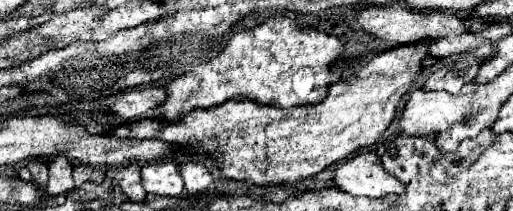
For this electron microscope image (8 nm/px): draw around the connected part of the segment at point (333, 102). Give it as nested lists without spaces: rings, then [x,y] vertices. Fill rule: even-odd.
[[[420,41],[420,43],[410,43],[410,45],[400,45],[400,47],[394,47],[394,49],[388,49],[388,51],[382,51],[378,55],[372,57],[370,63],[366,63],[358,73],[354,73],[352,77],[336,83],[336,85],[330,85],[328,87],[328,95],[320,101],[320,103],[314,103],[314,105],[302,105],[302,107],[292,107],[292,109],[282,109],[282,107],[272,107],[272,105],[260,105],[260,103],[254,103],[254,101],[248,101],[248,99],[242,99],[242,101],[228,101],[228,103],[222,103],[222,105],[216,105],[216,107],[210,107],[210,109],[204,109],[204,111],[190,111],[182,121],[176,121],[176,123],[162,123],[158,119],[142,119],[142,121],[136,121],[136,123],[128,123],[128,125],[122,125],[114,131],[110,131],[112,135],[116,137],[140,137],[140,139],[162,139],[162,141],[168,141],[168,143],[174,143],[174,145],[186,145],[186,147],[194,147],[194,149],[200,149],[200,151],[206,151],[210,155],[214,155],[218,167],[222,169],[224,177],[228,179],[236,179],[236,181],[250,181],[250,183],[258,183],[258,185],[296,185],[296,183],[302,183],[304,179],[320,173],[322,169],[338,163],[340,159],[346,159],[350,157],[356,149],[362,149],[362,147],[368,147],[372,143],[376,143],[382,133],[386,131],[386,127],[392,123],[394,115],[396,115],[396,107],[398,107],[398,101],[400,97],[412,87],[412,81],[416,79],[416,75],[420,73],[420,67],[422,67],[422,59],[428,55],[424,43],[428,41]]]

